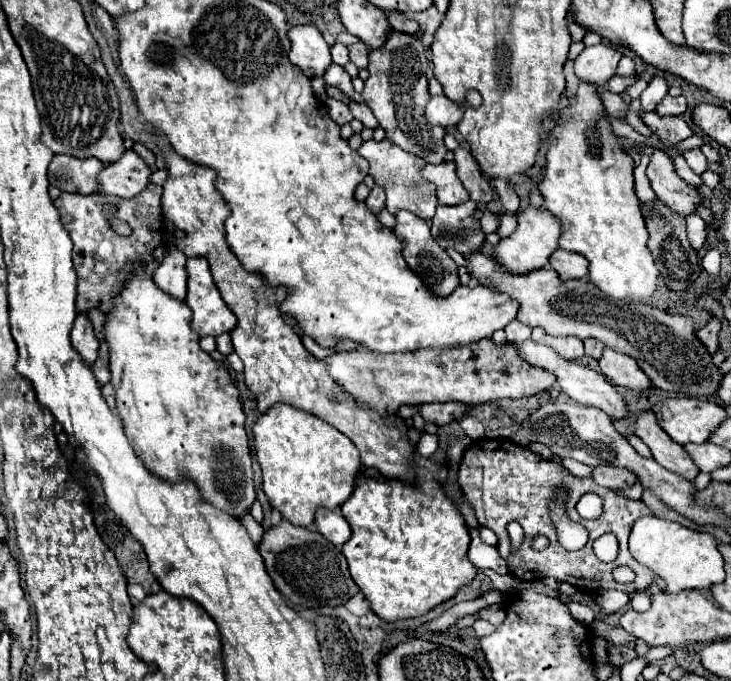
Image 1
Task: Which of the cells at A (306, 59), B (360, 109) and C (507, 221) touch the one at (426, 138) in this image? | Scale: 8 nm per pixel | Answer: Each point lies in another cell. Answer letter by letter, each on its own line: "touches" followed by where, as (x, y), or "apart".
A: apart
B: touches (372, 112)
C: apart

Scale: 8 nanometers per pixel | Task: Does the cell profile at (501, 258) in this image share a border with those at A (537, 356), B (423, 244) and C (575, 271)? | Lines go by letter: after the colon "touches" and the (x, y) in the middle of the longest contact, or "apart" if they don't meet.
A: apart
B: apart
C: touches (549, 256)

